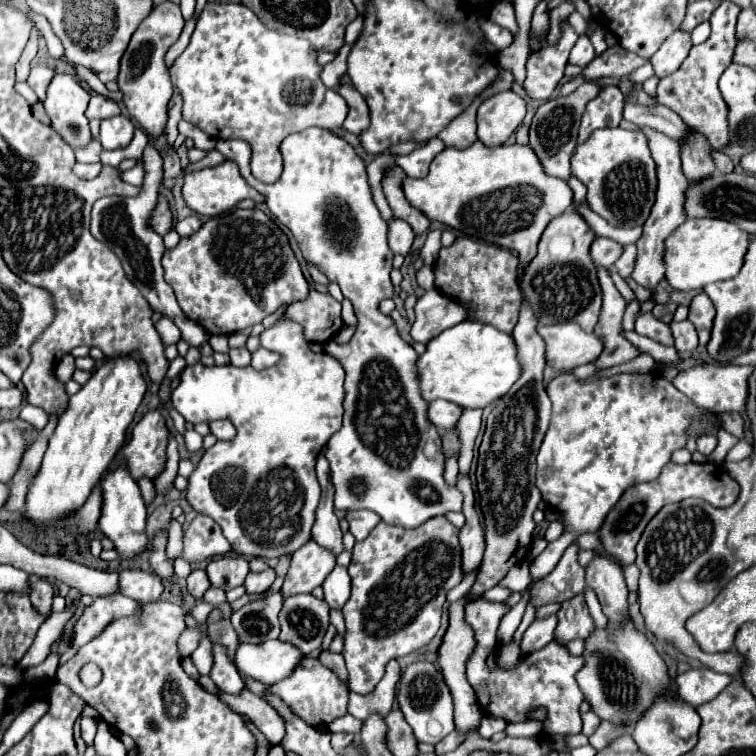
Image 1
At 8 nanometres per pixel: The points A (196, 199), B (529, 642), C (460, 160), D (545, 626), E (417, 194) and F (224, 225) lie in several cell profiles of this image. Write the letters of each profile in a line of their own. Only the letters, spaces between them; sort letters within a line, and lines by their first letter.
A
B D
C E
F

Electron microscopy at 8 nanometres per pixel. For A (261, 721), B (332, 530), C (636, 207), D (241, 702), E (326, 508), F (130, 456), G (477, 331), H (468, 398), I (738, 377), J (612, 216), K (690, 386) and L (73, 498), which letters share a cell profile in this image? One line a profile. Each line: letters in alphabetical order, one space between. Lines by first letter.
A D
B E
C J
F
G H
I K
L

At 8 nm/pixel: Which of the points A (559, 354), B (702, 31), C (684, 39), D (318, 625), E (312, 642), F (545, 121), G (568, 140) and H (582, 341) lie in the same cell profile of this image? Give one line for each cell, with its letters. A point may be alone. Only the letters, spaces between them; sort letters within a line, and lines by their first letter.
A H
B
C
D E
F G

